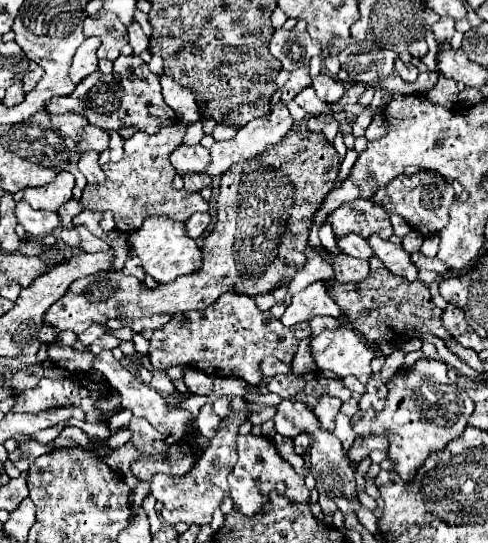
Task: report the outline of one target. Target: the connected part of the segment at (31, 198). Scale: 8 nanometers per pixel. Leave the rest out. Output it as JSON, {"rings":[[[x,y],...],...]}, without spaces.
{"rings":[[[62,171],[52,183],[44,187],[24,189],[24,199],[30,203],[32,209],[58,211],[60,205],[72,199],[72,189],[74,189],[74,175]]]}

